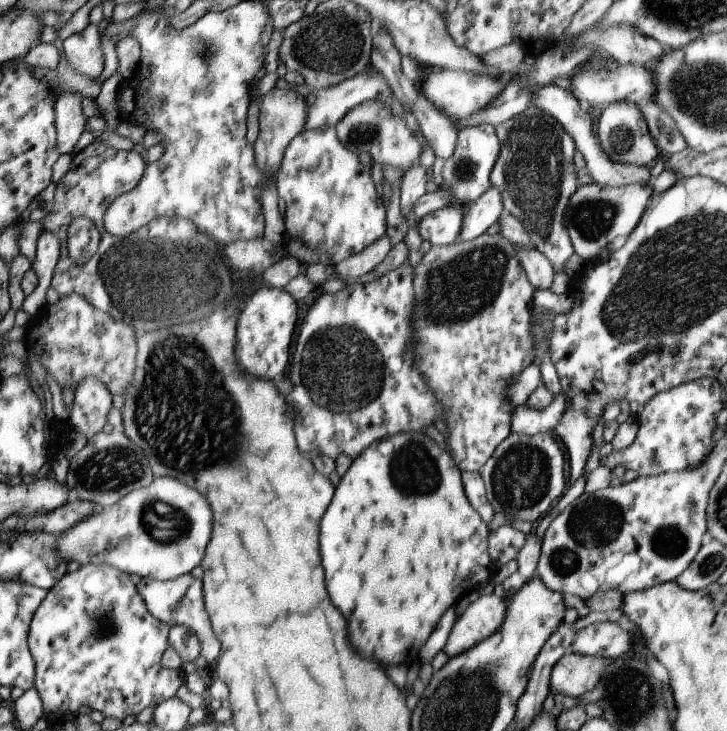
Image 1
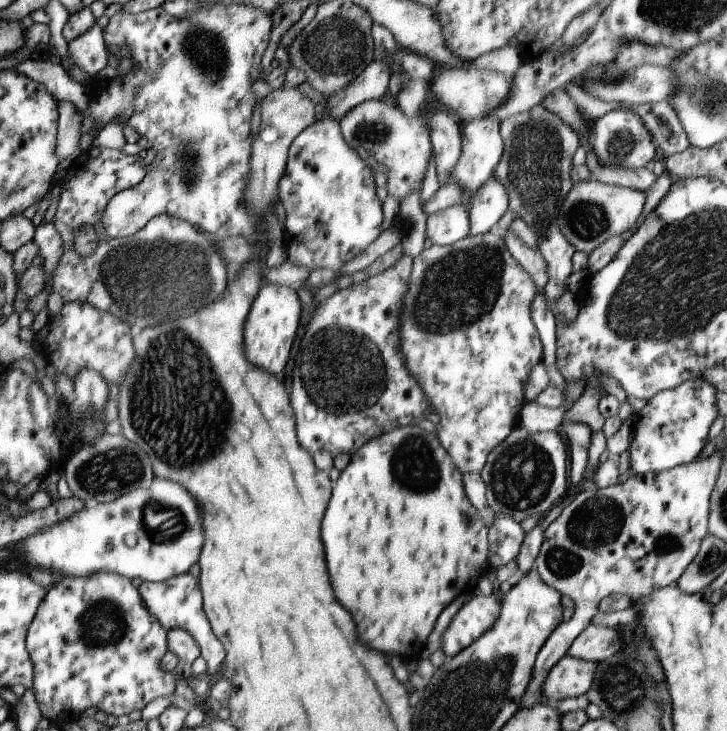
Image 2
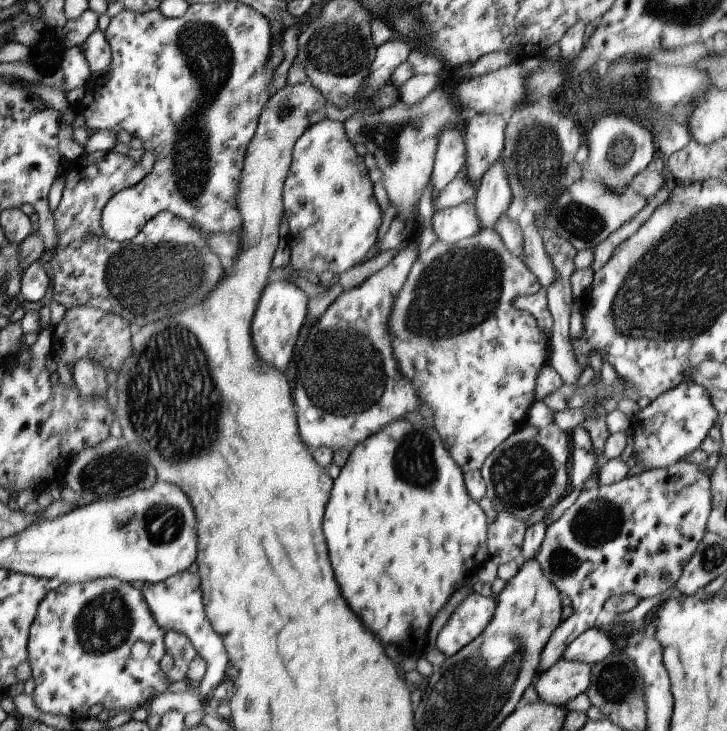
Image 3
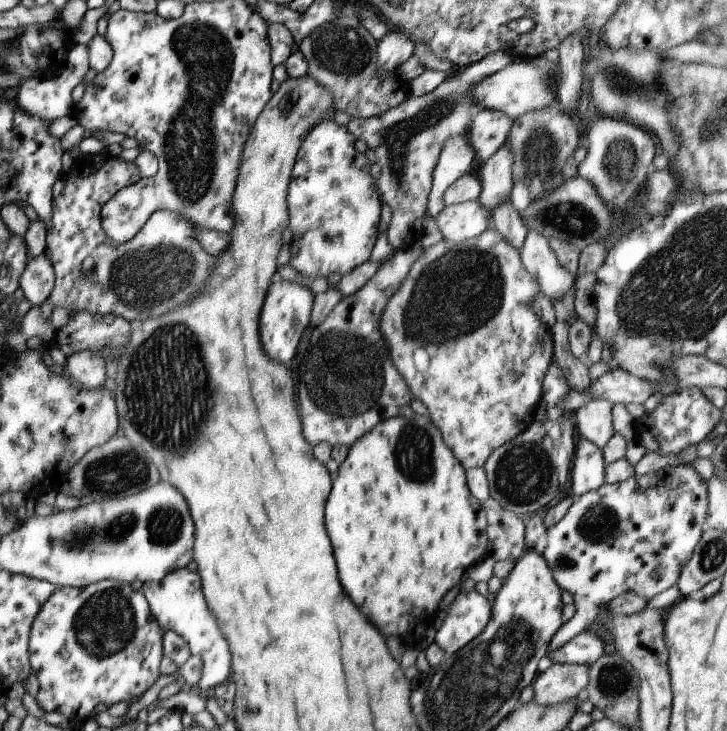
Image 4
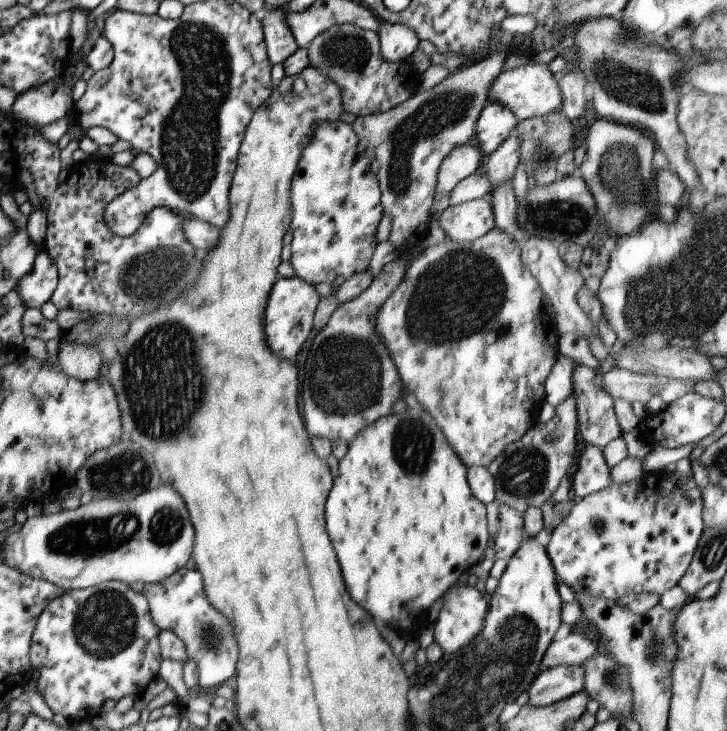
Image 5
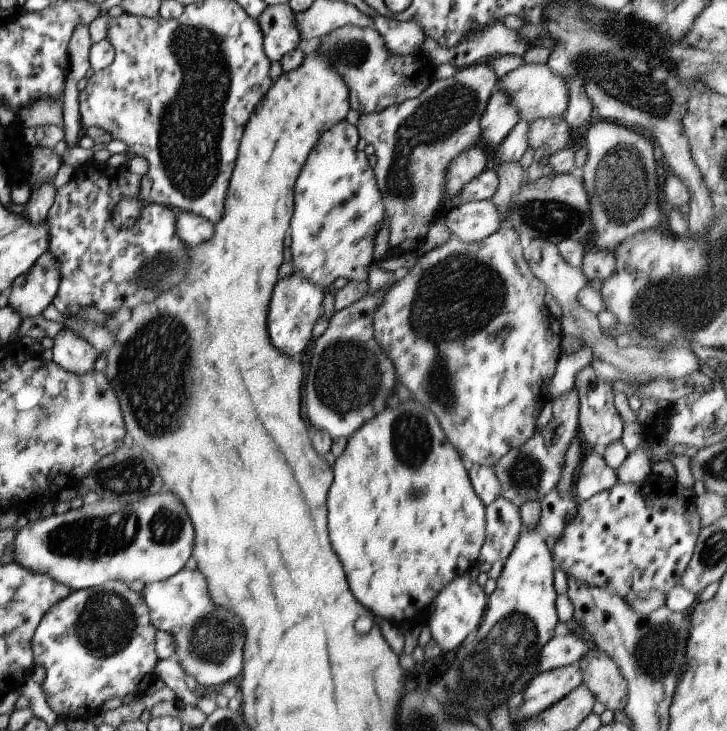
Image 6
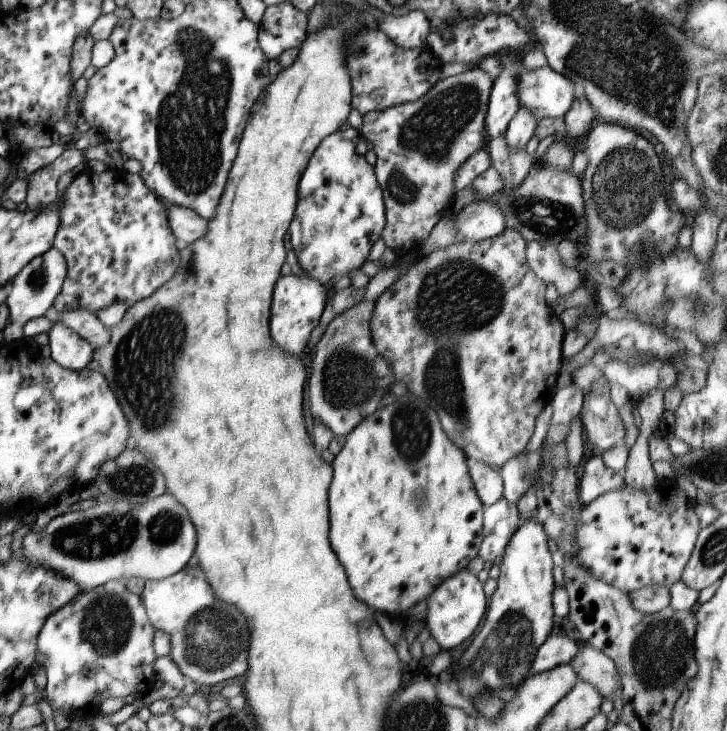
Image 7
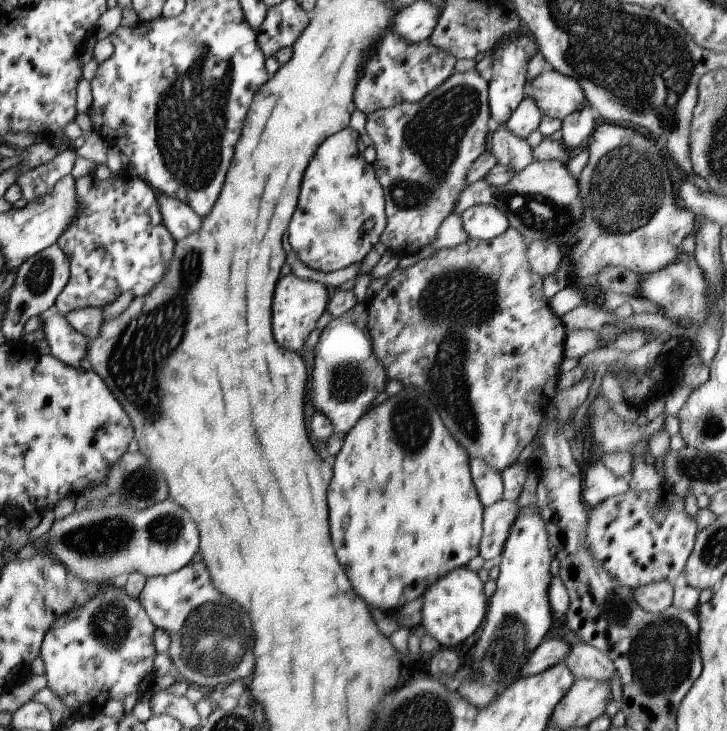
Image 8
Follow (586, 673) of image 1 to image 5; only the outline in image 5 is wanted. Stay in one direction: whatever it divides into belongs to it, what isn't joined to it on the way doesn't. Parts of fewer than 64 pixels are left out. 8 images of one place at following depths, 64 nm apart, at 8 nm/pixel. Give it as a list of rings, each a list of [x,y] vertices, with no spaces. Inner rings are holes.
[[[555,666],[539,672],[527,694],[531,708],[545,708],[563,702],[585,688],[585,668],[583,666]]]

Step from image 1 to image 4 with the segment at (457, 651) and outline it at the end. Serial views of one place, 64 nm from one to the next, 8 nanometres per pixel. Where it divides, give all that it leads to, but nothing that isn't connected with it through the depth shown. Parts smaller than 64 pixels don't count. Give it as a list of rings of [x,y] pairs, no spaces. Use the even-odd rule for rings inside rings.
[[[469,584],[449,596],[453,602],[439,630],[435,632],[435,644],[445,652],[453,654],[477,638],[491,618],[491,598],[483,598]]]

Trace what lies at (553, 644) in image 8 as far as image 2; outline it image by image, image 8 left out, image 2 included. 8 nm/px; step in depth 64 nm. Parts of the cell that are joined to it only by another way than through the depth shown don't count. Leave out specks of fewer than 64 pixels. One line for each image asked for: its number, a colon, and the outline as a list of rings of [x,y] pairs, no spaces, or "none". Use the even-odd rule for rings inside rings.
2: [[[589,624],[569,646],[567,656],[589,660],[599,664],[605,658],[611,658],[623,650],[621,638],[615,632],[615,628],[605,628],[605,626],[595,626]]]
3: [[[589,628],[579,638],[575,638],[567,650],[563,652],[563,660],[569,662],[583,662],[583,664],[597,664],[617,648],[611,644],[611,638],[601,632],[601,628]]]
4: [[[581,632],[575,638],[571,638],[565,646],[561,646],[555,652],[549,652],[549,660],[553,664],[579,664],[579,666],[591,666],[603,656],[605,644],[591,632]]]
5: [[[569,634],[563,640],[555,640],[547,646],[541,664],[547,668],[583,666],[587,660],[595,658],[597,652],[601,652],[601,644],[597,640],[589,640],[581,634]]]
6: [[[567,634],[563,638],[551,638],[541,654],[539,654],[539,664],[537,670],[541,672],[549,672],[555,668],[565,668],[565,666],[573,666],[577,664],[587,652],[589,652],[591,644],[585,640],[579,640],[573,634]]]
7: [[[549,636],[537,650],[535,658],[533,658],[533,664],[531,664],[531,670],[529,674],[535,676],[535,674],[541,674],[541,672],[549,672],[557,666],[563,666],[563,664],[569,664],[577,652],[579,652],[579,646],[583,646],[581,642],[577,640],[571,640],[567,636]]]

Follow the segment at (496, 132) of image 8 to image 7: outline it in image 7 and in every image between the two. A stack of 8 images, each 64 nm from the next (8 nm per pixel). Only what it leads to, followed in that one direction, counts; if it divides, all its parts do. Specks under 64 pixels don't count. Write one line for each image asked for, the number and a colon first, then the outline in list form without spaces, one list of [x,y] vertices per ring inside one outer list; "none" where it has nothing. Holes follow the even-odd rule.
7: [[[505,138],[489,140],[485,144],[485,150],[491,156],[491,168],[497,170],[497,176],[503,180],[503,192],[515,190],[529,174],[529,168],[533,164],[531,156],[527,158],[525,148],[523,150],[511,150],[505,144]]]

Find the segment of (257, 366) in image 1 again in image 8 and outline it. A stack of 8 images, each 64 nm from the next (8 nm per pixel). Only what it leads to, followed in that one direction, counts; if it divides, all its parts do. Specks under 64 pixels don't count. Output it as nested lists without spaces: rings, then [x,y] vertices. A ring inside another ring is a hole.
[[[293,274],[281,276],[275,284],[275,292],[273,292],[273,306],[271,306],[271,332],[275,342],[291,352],[297,352],[299,348],[303,348],[307,336],[311,330],[315,330],[315,322],[319,320],[319,316],[327,310],[327,288],[319,282],[313,280],[305,280],[305,278],[297,278]]]

